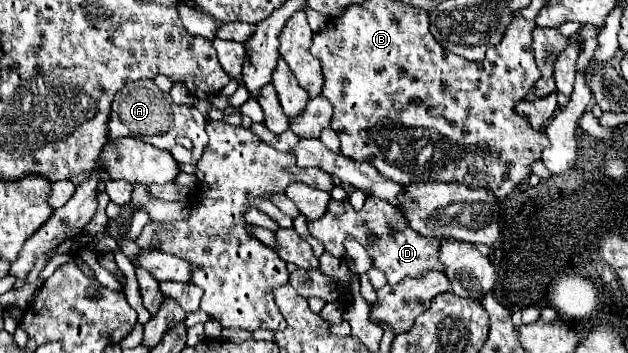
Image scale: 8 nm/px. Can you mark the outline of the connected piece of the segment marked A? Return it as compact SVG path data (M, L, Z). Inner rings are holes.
M135 81L129 85L111 107L111 121L109 121L109 141L117 141L121 137L137 137L153 147L169 151L177 163L197 165L203 149L207 147L207 133L205 133L207 117L201 115L195 107L175 105L169 93L163 93L153 81ZM177 137L187 137L193 141L193 149L185 149L177 143Z

